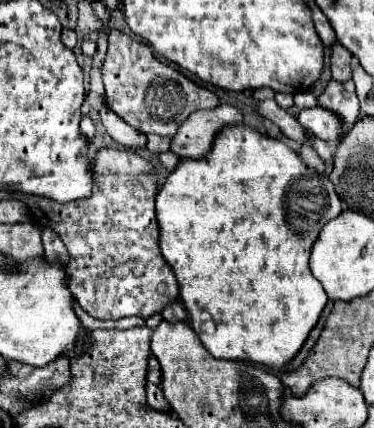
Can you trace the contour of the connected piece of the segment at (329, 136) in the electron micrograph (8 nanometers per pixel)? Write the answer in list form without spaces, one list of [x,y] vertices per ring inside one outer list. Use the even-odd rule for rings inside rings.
[[[321,106],[303,108],[297,120],[305,130],[333,146],[339,146],[341,138],[345,138],[345,124],[333,110],[321,110]]]

